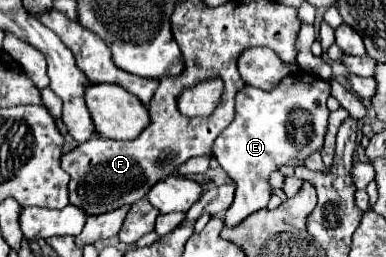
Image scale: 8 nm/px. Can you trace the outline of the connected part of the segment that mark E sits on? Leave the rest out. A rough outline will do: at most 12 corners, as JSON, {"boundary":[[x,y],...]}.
{"boundary":[[329,83],[245,85],[213,157],[235,181],[225,225],[267,207],[267,177],[323,145]]}

